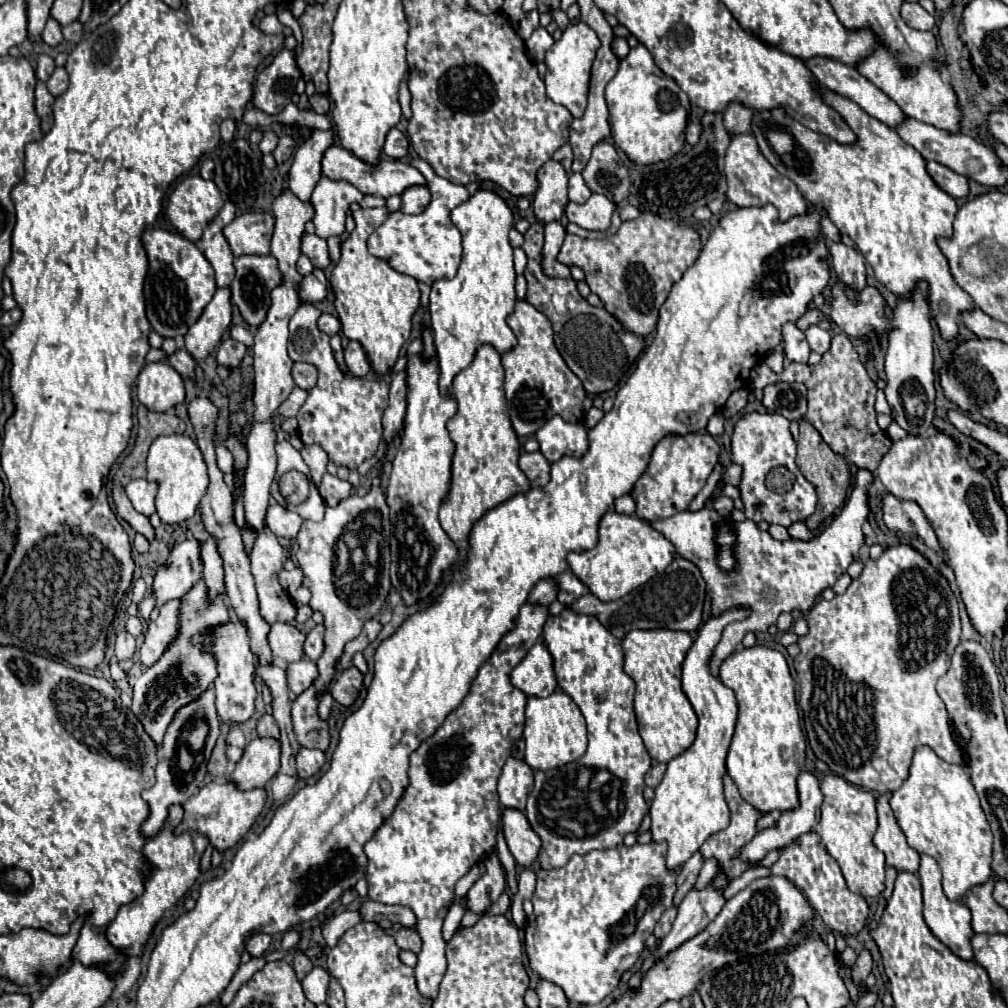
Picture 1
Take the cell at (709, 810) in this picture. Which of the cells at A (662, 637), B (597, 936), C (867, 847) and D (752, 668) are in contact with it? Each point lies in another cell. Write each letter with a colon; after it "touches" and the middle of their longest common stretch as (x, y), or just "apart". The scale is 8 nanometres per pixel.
A: touches (690, 704)
B: touches (665, 855)
C: apart
D: touches (735, 722)

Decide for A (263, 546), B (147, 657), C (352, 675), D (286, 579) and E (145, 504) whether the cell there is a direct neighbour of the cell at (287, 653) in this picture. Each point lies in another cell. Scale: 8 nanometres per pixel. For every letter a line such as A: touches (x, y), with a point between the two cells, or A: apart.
A: touches (283, 622)
B: apart
C: apart
D: apart
E: apart

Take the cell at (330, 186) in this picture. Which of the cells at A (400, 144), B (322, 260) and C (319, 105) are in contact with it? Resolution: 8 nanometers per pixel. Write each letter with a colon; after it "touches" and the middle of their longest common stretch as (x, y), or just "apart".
A: apart
B: touches (320, 236)
C: apart

